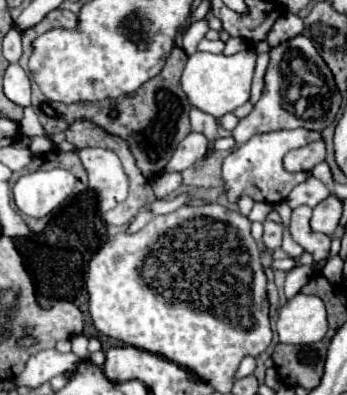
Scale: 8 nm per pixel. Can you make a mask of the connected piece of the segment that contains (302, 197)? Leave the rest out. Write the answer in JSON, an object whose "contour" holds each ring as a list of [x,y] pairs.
{"contour":[[[308,175],[308,179],[300,185],[296,185],[290,195],[286,197],[286,203],[290,205],[290,209],[296,209],[300,205],[308,205],[308,207],[316,207],[318,203],[322,203],[326,197],[330,195],[328,187],[318,181],[316,177]]]}

